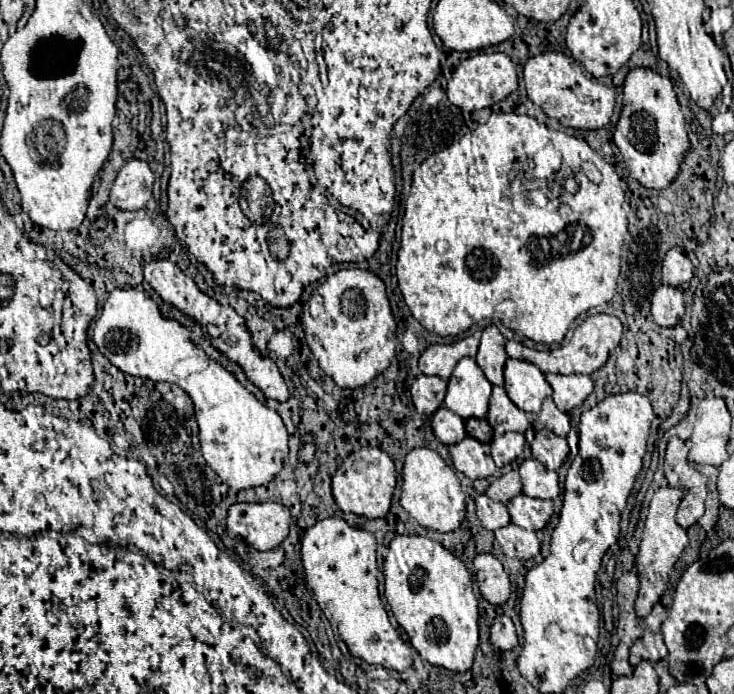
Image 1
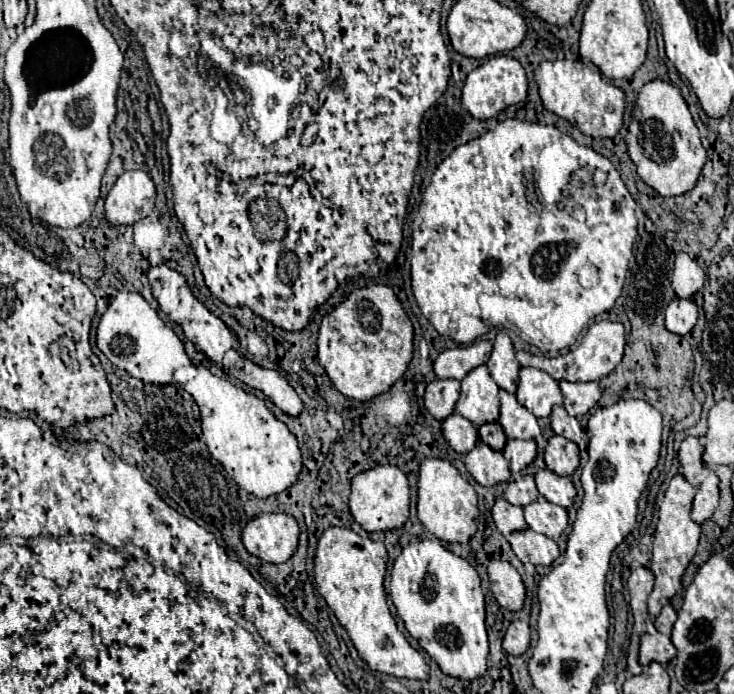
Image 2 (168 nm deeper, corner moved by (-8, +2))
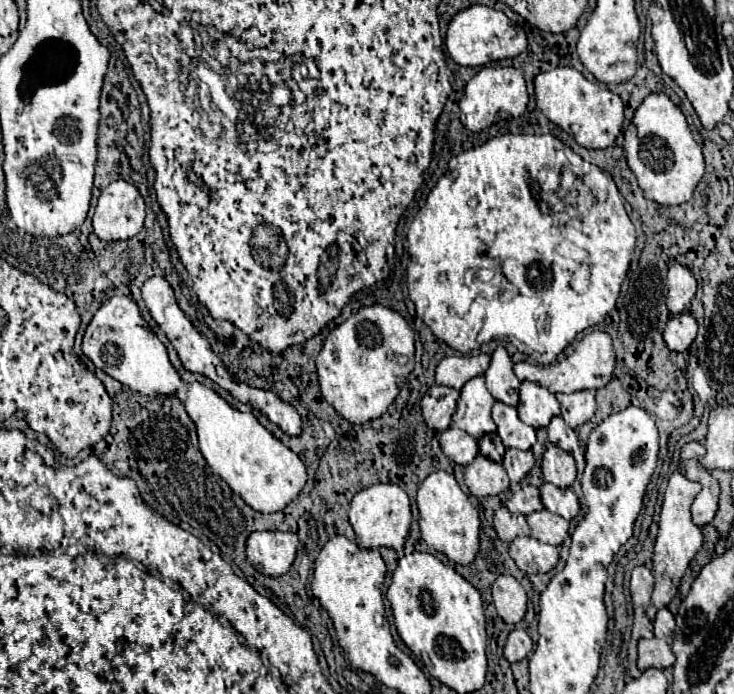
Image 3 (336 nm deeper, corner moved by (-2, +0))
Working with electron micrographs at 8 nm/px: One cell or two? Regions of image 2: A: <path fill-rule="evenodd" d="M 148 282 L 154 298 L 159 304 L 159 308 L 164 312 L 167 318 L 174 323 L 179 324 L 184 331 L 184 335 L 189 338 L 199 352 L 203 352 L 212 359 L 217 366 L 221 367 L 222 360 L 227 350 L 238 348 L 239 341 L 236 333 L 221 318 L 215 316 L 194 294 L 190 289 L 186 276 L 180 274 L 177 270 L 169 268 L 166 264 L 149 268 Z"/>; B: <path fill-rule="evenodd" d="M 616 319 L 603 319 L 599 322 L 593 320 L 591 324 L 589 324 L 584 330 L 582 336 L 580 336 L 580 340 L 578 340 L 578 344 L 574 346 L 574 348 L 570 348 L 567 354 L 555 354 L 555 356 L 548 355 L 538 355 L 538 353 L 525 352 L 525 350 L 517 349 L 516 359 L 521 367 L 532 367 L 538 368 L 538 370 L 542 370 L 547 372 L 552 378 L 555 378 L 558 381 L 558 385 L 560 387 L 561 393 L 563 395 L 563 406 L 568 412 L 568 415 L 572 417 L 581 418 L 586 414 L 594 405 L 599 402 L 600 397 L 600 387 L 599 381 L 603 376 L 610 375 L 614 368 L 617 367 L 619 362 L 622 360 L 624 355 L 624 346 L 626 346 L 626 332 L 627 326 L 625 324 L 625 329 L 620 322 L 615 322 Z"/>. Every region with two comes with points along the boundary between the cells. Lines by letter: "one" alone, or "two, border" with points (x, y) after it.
A: one
B: two, border (558, 381), (560, 379), (568, 381), (598, 381)

